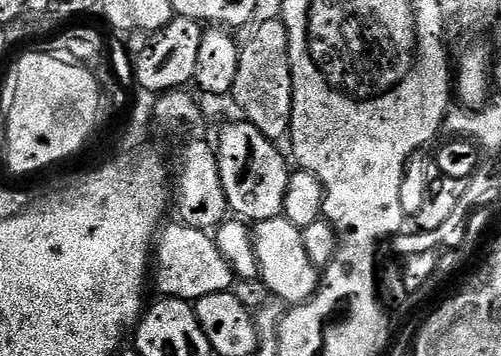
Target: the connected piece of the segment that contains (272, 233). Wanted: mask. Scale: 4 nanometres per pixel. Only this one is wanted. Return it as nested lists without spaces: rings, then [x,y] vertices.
[[[278,215],[269,221],[254,224],[253,234],[259,273],[268,292],[272,296],[283,299],[288,305],[311,299],[319,288],[321,271],[313,265],[313,261],[309,261],[309,253],[305,253],[302,230],[297,225],[293,225],[293,221]]]

